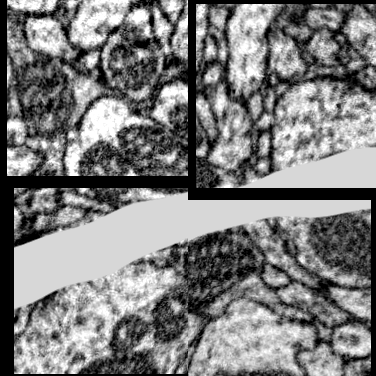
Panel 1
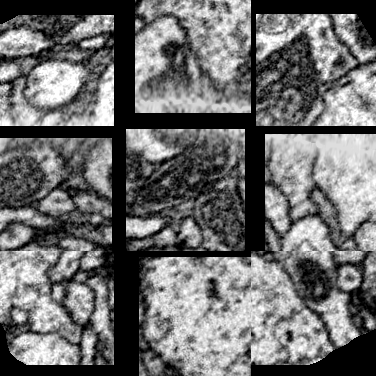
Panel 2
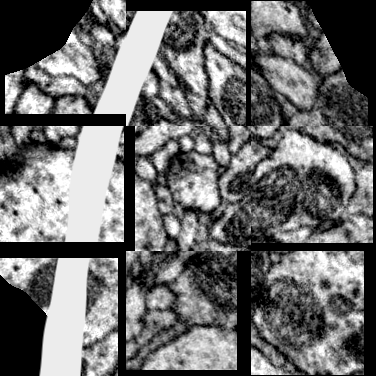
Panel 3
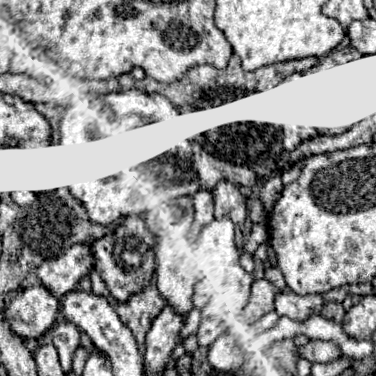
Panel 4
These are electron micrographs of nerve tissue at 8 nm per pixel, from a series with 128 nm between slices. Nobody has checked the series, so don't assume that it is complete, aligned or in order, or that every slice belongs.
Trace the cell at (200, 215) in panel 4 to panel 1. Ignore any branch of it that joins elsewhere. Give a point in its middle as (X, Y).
(204, 110)

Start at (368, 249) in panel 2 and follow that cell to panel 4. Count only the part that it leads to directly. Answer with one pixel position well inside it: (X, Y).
(346, 3)

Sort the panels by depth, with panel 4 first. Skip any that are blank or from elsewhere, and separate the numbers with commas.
4, 1, 3, 2

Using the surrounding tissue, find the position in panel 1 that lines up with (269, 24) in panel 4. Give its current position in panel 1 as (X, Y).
(248, 341)

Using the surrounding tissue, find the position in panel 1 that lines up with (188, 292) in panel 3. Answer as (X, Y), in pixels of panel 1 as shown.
(240, 273)

